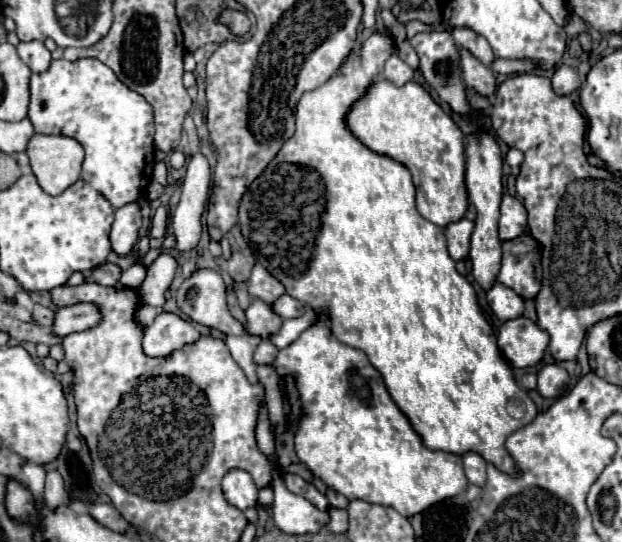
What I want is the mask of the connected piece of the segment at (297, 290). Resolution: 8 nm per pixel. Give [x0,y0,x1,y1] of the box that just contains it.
[240,32,538,474]

